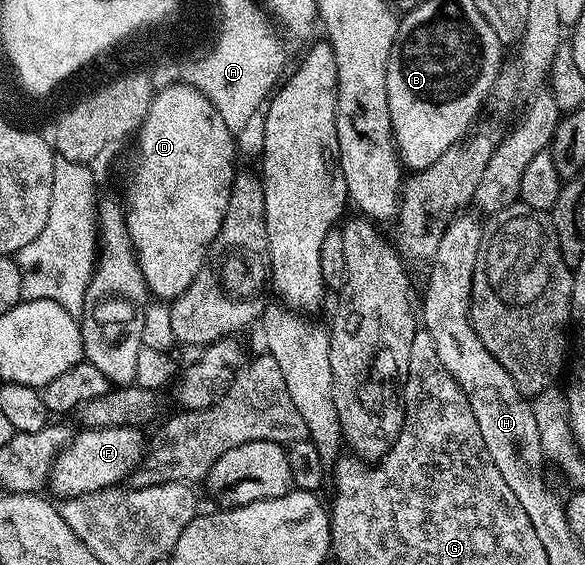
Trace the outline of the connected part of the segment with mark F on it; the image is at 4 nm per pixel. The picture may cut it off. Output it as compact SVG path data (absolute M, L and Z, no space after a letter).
M136 426L78 429L72 440L57 453L49 473L48 489L53 489L58 499L64 500L122 485L146 456L147 438L141 434L144 433Z

